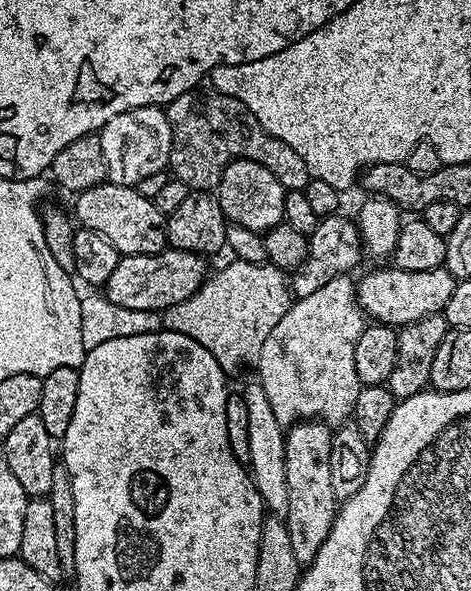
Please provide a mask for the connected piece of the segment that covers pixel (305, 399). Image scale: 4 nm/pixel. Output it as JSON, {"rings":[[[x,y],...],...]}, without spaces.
{"rings":[[[349,275],[331,279],[331,283],[319,287],[319,291],[298,297],[290,304],[287,315],[283,315],[283,319],[271,327],[271,335],[267,335],[263,351],[259,351],[255,362],[256,376],[281,426],[292,427],[299,421],[316,419],[336,427],[352,418],[362,388],[359,375],[355,375],[355,343],[359,343],[359,335],[366,324],[367,318],[357,304],[357,286],[354,278]]]}

